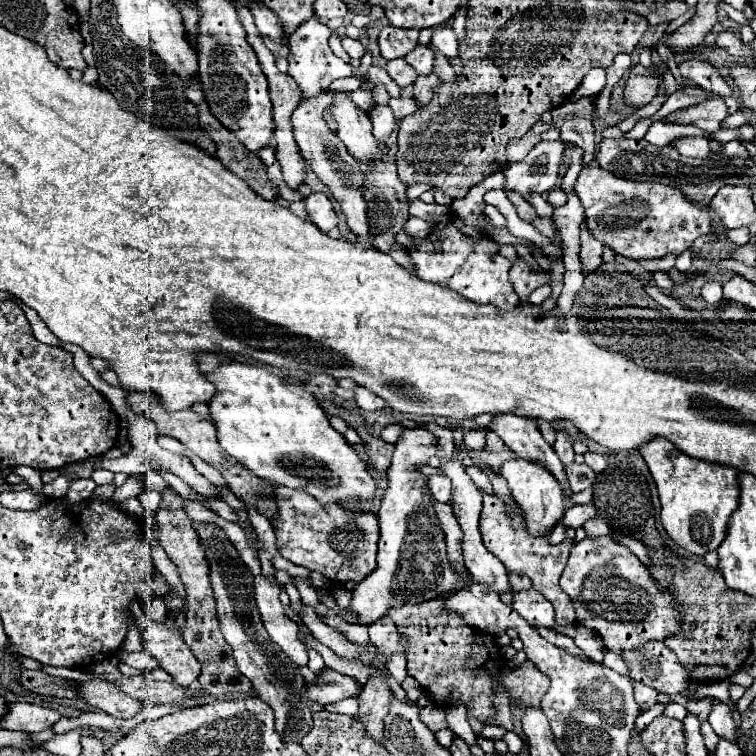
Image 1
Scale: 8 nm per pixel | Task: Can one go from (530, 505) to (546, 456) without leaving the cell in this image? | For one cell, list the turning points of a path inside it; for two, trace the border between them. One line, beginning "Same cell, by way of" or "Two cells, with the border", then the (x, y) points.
Two cells, with the border (525, 459), (530, 460), (530, 462), (541, 463), (542, 466), (546, 467), (546, 470), (553, 473), (554, 478), (557, 478), (559, 482)

